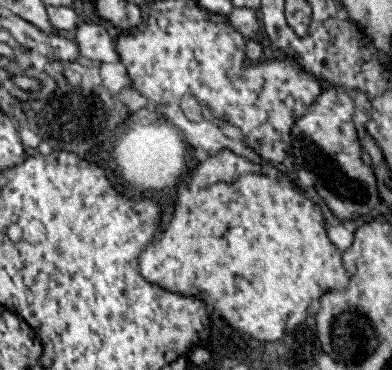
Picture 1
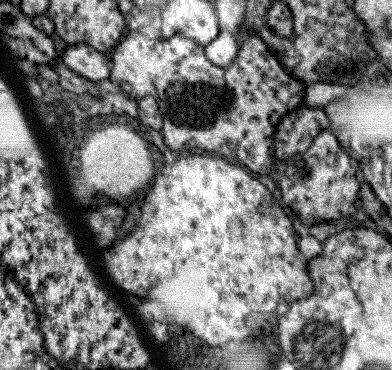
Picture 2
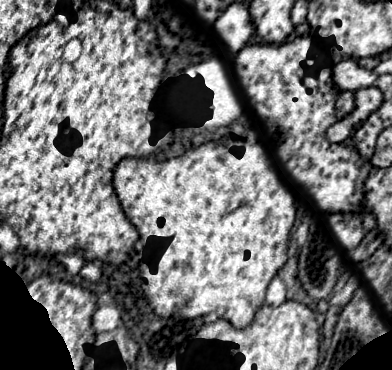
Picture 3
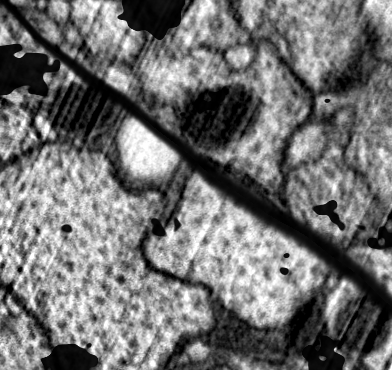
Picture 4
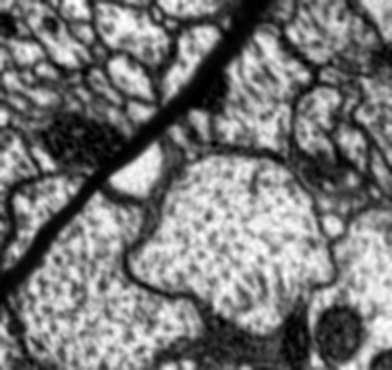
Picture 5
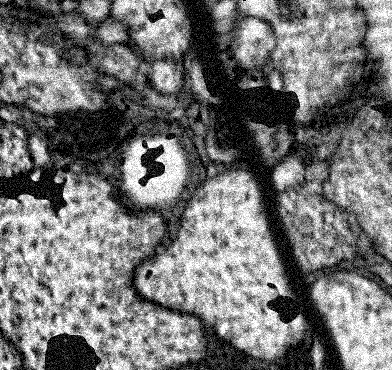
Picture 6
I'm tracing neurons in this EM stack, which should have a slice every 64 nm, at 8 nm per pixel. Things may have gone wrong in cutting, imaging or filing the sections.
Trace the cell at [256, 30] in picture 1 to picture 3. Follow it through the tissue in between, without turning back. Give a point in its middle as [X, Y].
[345, 103]

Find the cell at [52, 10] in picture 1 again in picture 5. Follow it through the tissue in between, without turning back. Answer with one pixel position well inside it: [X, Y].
[84, 32]

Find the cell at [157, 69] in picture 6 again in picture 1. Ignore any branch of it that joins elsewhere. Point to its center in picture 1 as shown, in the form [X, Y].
[95, 44]

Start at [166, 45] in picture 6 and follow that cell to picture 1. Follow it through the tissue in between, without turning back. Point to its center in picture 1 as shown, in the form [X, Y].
[113, 7]

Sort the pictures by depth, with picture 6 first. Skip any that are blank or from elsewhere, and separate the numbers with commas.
6, 4, 2, 5, 3, 1

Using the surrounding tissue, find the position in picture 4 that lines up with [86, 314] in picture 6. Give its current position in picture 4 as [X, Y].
[106, 286]

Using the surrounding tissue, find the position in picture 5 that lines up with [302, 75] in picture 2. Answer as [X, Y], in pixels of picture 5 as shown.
[311, 59]

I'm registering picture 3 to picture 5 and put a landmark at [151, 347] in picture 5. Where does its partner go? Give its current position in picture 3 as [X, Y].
[77, 238]

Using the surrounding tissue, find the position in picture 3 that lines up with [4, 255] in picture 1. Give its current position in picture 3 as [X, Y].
[51, 58]

